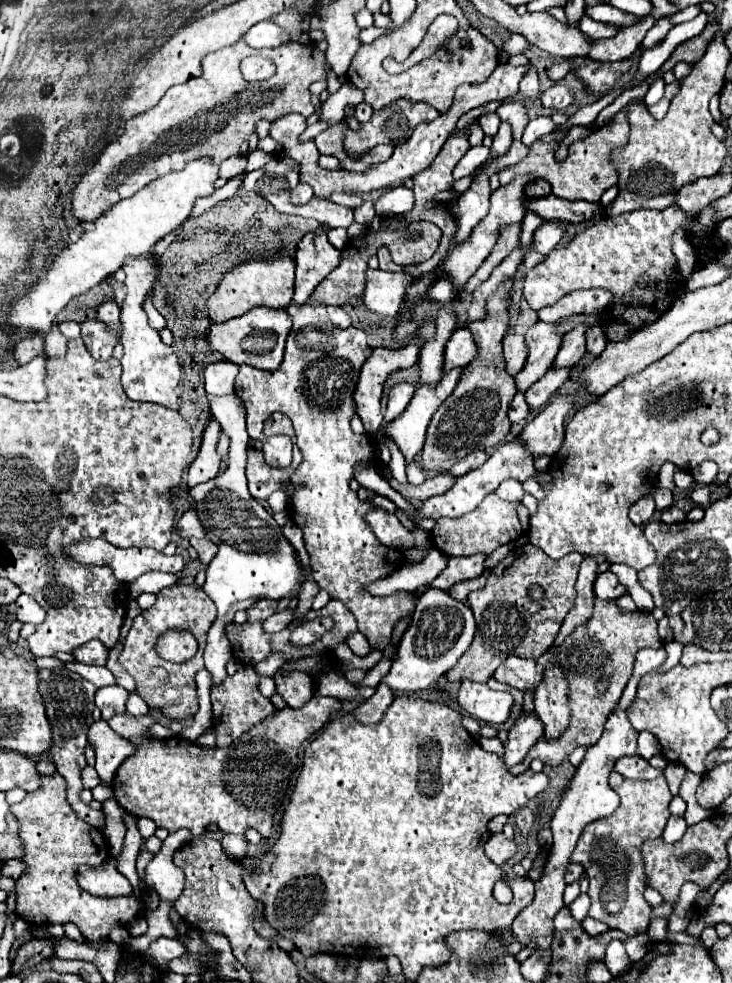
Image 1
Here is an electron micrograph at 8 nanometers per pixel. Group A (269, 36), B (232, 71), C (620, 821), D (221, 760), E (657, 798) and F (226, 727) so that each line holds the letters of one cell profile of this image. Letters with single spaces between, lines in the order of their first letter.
A
B
C E
D
F

